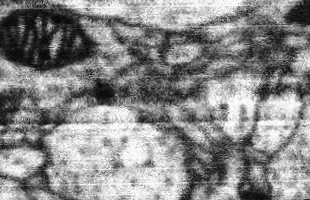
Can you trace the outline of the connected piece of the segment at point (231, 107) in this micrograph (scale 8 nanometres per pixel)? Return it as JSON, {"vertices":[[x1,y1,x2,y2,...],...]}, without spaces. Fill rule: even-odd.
{"vertices":[[241,68,224,80,215,80,213,78,205,82,195,95,199,102,204,103,212,111,212,121,220,125,220,130,225,133,227,138,230,138,233,145,250,137,253,123,255,123,257,103,265,93,263,92,265,78,259,76,259,74,253,74,247,68]]}

